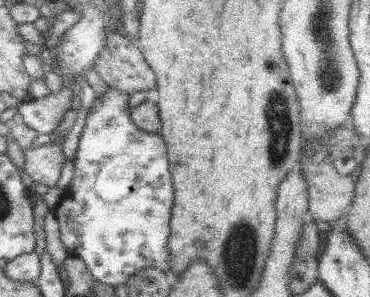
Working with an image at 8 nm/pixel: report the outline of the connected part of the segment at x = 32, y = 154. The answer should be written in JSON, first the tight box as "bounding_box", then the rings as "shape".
{"bounding_box":[23,138,68,188],"shape":[[[64,138],[37,148],[30,147],[23,151],[25,163],[23,170],[34,181],[34,186],[44,185],[50,188],[58,185],[63,164],[68,160],[62,152]]]}

